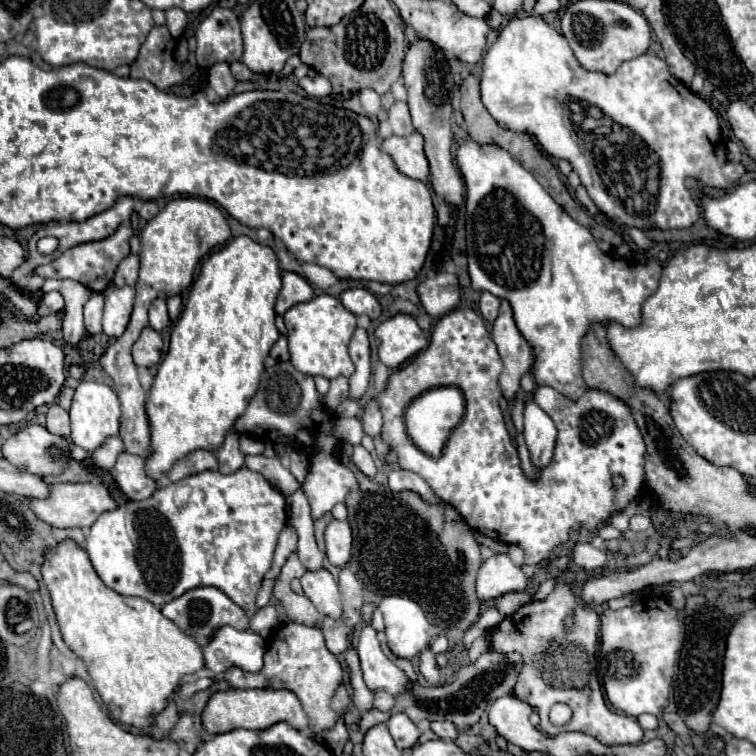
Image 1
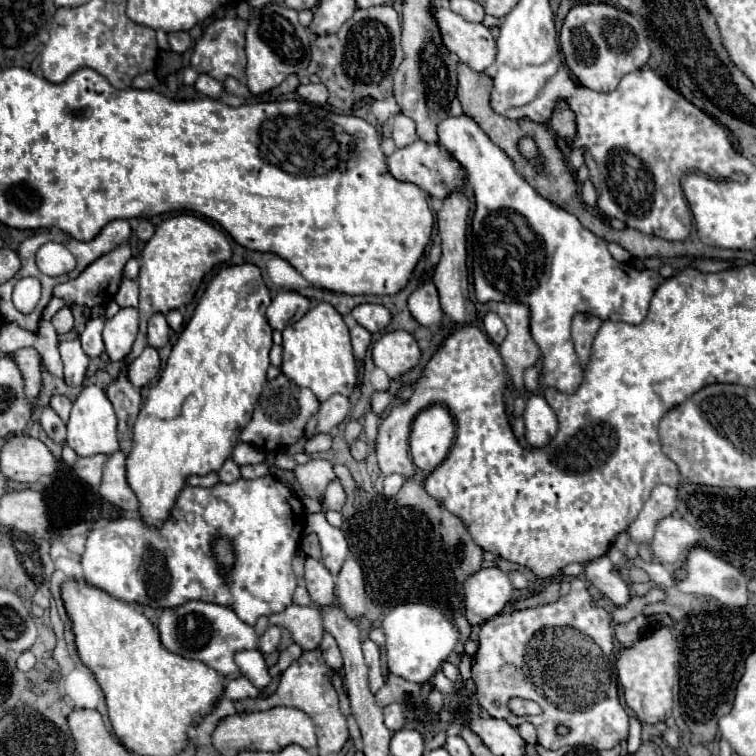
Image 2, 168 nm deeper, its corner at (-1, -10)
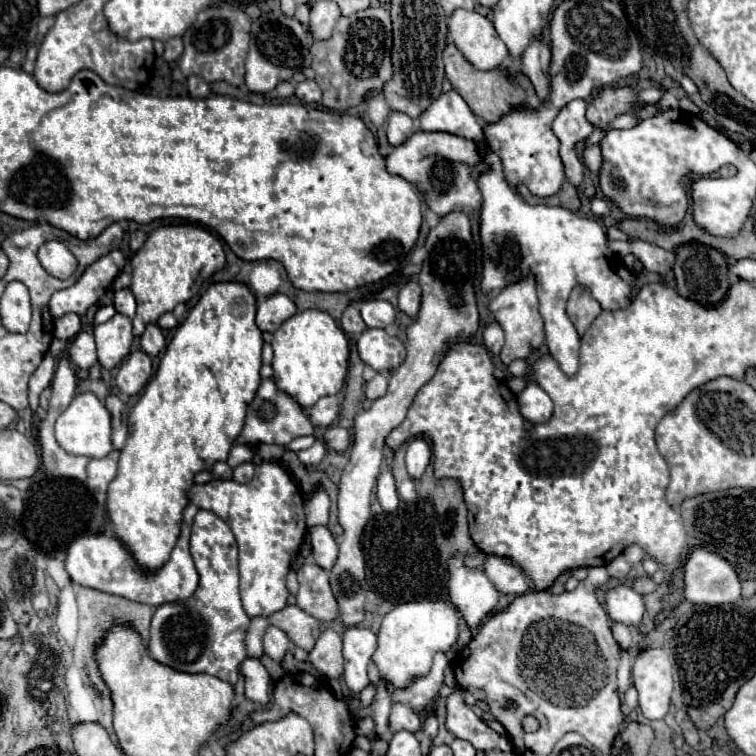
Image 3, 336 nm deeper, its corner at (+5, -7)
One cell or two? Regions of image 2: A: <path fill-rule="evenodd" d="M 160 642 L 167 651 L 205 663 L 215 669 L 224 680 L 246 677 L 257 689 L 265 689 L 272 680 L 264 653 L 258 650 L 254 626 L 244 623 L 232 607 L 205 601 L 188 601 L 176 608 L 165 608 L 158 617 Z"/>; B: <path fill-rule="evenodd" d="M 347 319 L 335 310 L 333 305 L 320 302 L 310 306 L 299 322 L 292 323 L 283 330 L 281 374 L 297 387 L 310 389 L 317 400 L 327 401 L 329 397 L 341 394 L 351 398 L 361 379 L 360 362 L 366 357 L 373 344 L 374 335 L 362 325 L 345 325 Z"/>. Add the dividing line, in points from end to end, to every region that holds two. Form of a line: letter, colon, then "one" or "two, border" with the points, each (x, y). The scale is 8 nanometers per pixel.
A: two, border (257, 649), (239, 650), (233, 656), (233, 660), (242, 676)
B: two, border (350, 327), (349, 336), (352, 354), (360, 361)

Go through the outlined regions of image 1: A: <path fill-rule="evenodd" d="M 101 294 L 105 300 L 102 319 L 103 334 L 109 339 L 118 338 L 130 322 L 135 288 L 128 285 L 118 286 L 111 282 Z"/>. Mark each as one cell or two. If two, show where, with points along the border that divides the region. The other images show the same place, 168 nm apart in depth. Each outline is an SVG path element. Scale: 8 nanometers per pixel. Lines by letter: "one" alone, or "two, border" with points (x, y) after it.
A: one

